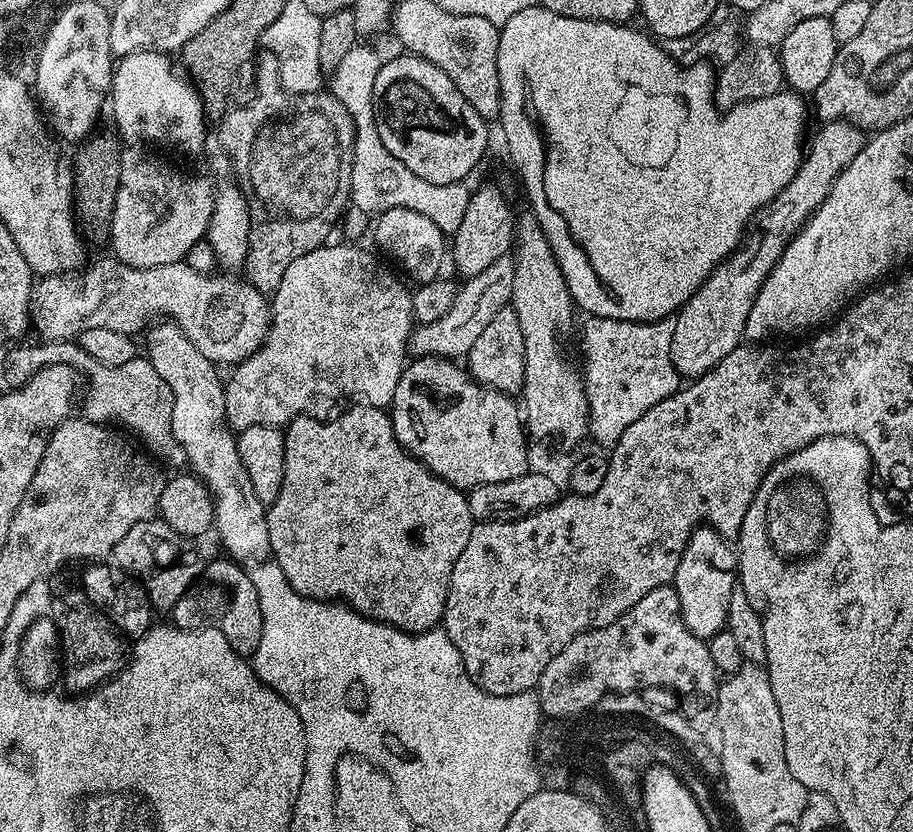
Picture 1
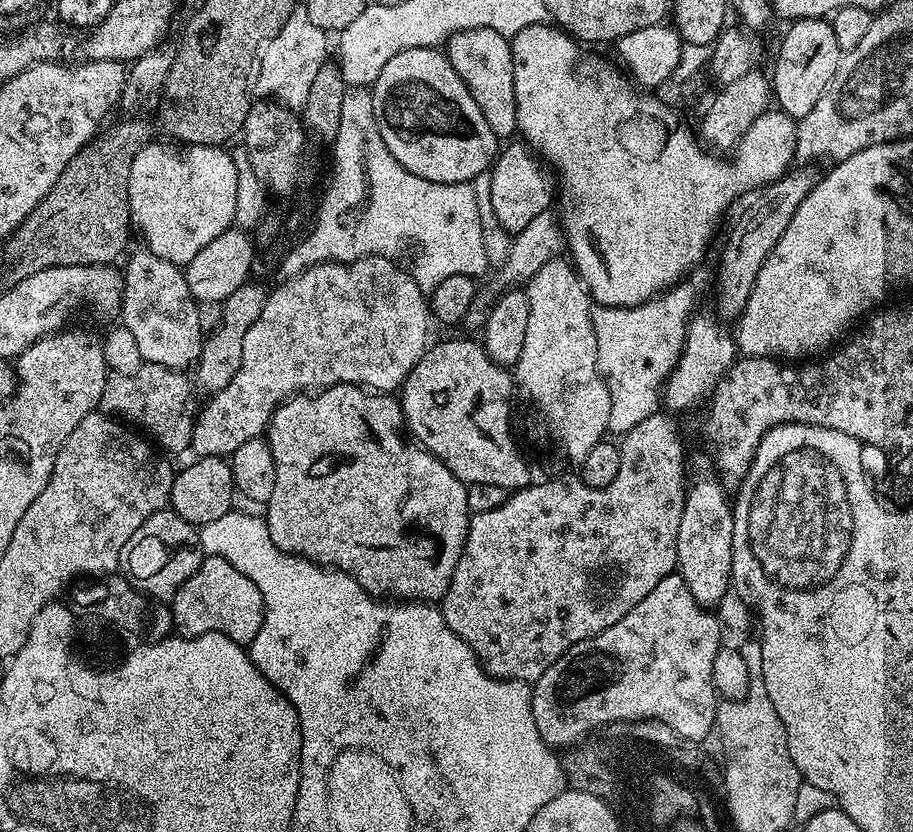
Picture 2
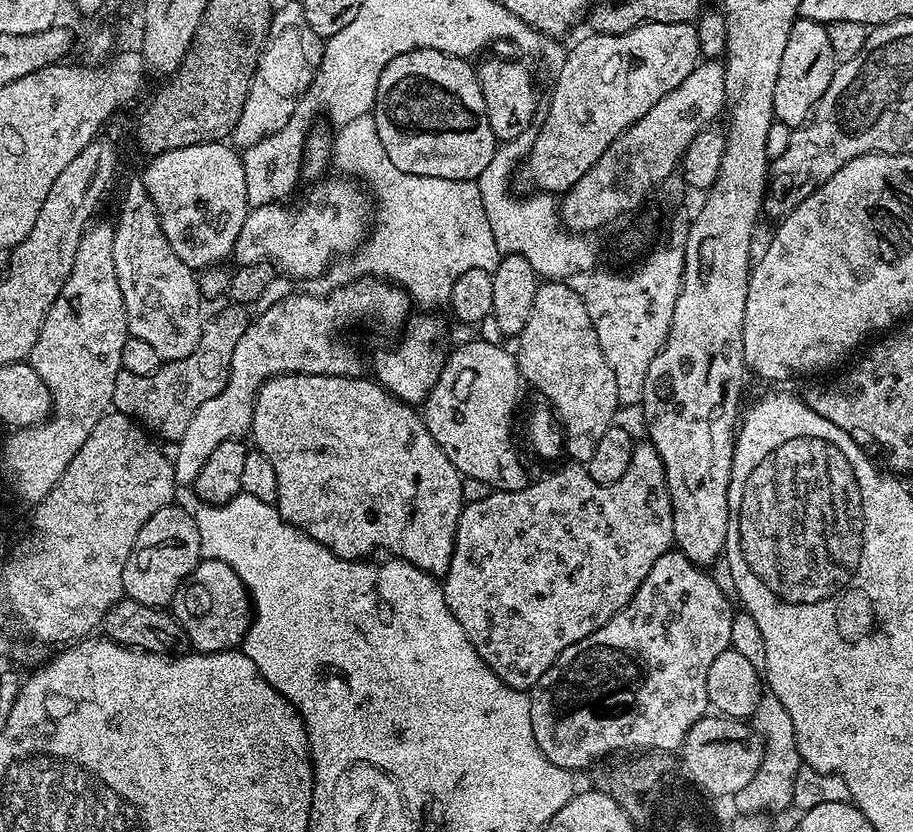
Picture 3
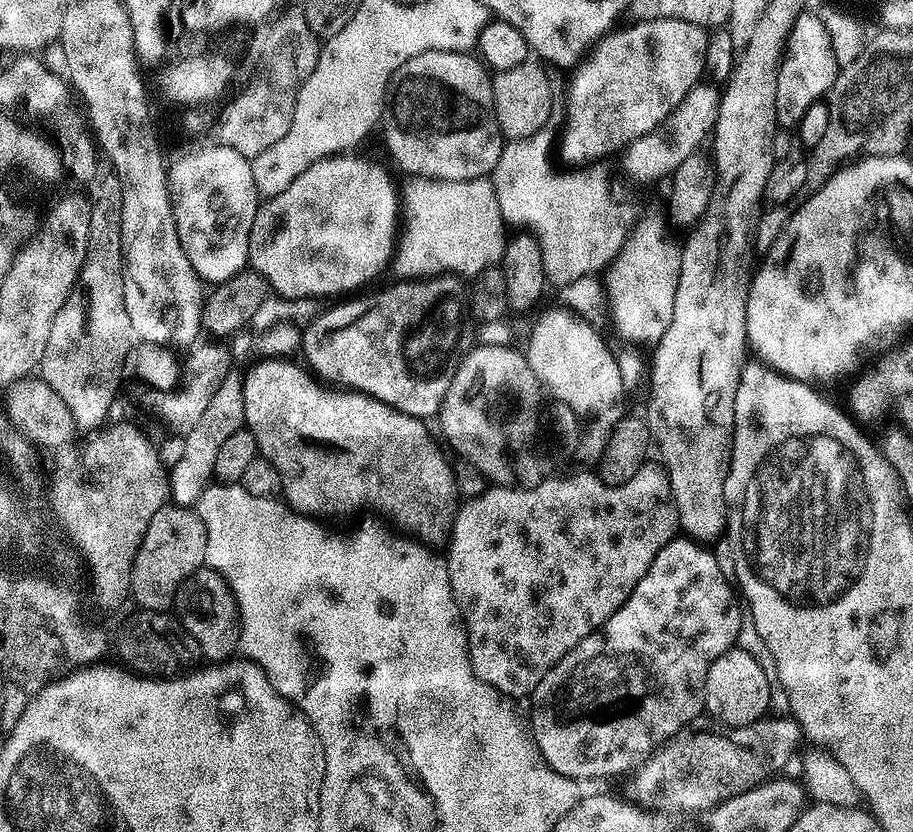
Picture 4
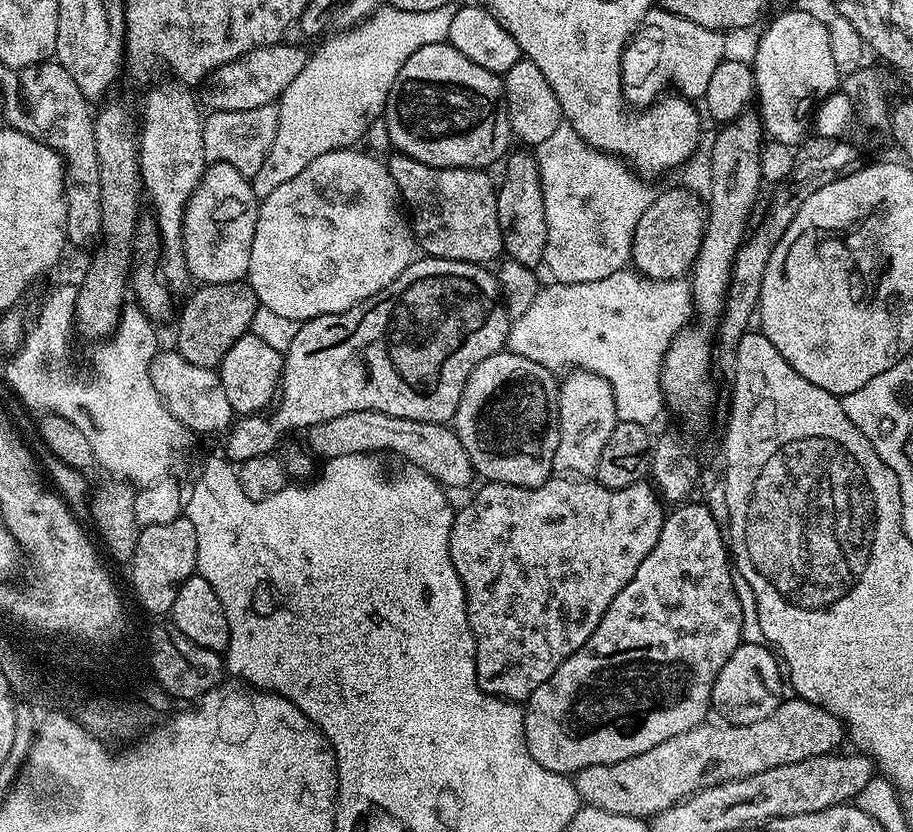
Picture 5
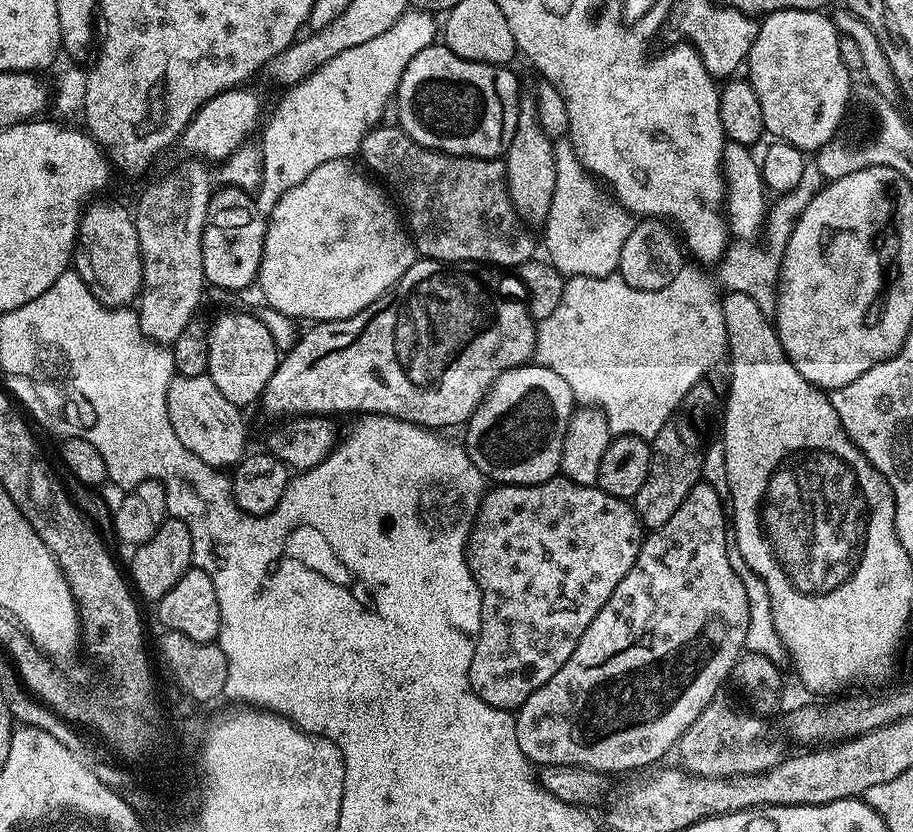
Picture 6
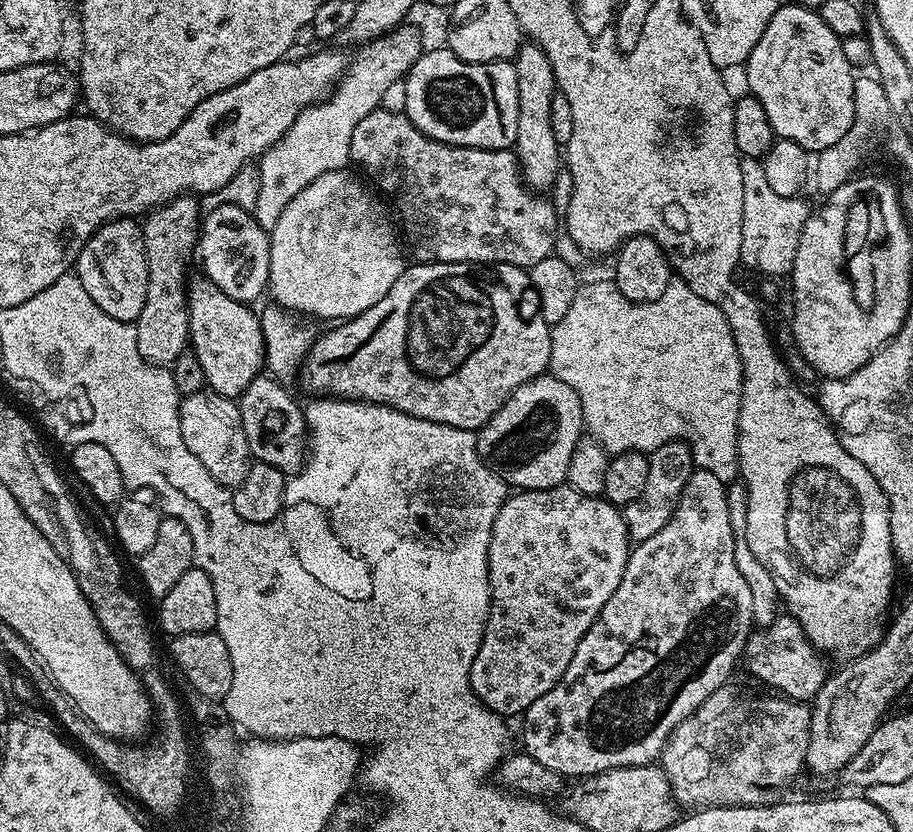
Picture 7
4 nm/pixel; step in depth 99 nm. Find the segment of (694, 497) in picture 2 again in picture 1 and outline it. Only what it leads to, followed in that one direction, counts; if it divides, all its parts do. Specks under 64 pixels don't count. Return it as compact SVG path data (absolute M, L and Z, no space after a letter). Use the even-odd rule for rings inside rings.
M701 526L694 530L690 542L686 542L686 550L678 562L674 587L678 594L678 606L682 614L682 622L686 622L686 630L690 634L701 636L708 642L712 636L726 628L728 611L730 610L730 594L738 586L738 552L729 541L716 533L713 528Z

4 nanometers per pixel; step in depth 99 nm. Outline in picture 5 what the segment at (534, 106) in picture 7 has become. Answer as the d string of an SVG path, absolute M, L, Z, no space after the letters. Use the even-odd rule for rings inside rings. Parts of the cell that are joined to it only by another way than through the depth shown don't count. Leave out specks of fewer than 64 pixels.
M513 151L503 165L505 184L501 183L496 193L498 222L507 259L522 262L522 266L527 268L539 269L544 264L547 250L547 216L540 184L539 162L531 151L520 151L524 152Z

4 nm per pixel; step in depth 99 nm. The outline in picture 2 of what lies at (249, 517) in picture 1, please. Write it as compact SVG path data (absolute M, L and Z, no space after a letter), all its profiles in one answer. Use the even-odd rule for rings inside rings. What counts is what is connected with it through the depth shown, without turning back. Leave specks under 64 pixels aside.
M146 246L131 252L126 256L128 265L122 268L122 327L134 334L145 362L177 370L191 369L200 357L206 332L200 329L201 309L190 294L190 286L186 286L181 265L158 258Z

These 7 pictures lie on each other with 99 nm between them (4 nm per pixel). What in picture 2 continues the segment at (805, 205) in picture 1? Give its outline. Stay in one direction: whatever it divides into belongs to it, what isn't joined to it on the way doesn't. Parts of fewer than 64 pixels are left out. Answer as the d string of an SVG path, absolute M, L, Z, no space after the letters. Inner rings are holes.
M796 166L785 172L774 183L759 189L755 193L756 201L737 218L736 225L720 252L720 265L716 268L716 300L720 303L719 315L725 321L735 321L744 311L750 298L750 290L754 290L758 270L762 270L762 262L766 262L770 250L778 246L778 238L786 234L786 226L790 226L794 210L802 206L802 198L806 198L806 194L810 194L810 190L816 185L818 172L814 168Z

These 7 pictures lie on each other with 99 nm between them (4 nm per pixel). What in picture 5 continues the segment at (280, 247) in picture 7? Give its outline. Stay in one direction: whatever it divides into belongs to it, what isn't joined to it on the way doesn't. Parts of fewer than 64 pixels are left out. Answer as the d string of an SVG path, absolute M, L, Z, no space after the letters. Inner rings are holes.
M355 147L339 148L330 154L322 154L322 158L314 158L302 174L297 174L295 178L290 178L290 182L282 182L274 194L263 197L259 201L256 209L256 225L254 226L254 242L250 242L250 266L246 277L247 287L254 290L254 294L260 299L261 305L265 309L269 308L276 316L281 316L284 320L296 320L303 322L313 320L322 314L338 314L350 310L358 302L378 294L382 289L388 288L406 266L410 266L414 259L414 253L418 245L416 237L412 235L412 226L405 209L402 207L400 191L390 174L387 163L383 159L371 156L368 152L356 152Z

